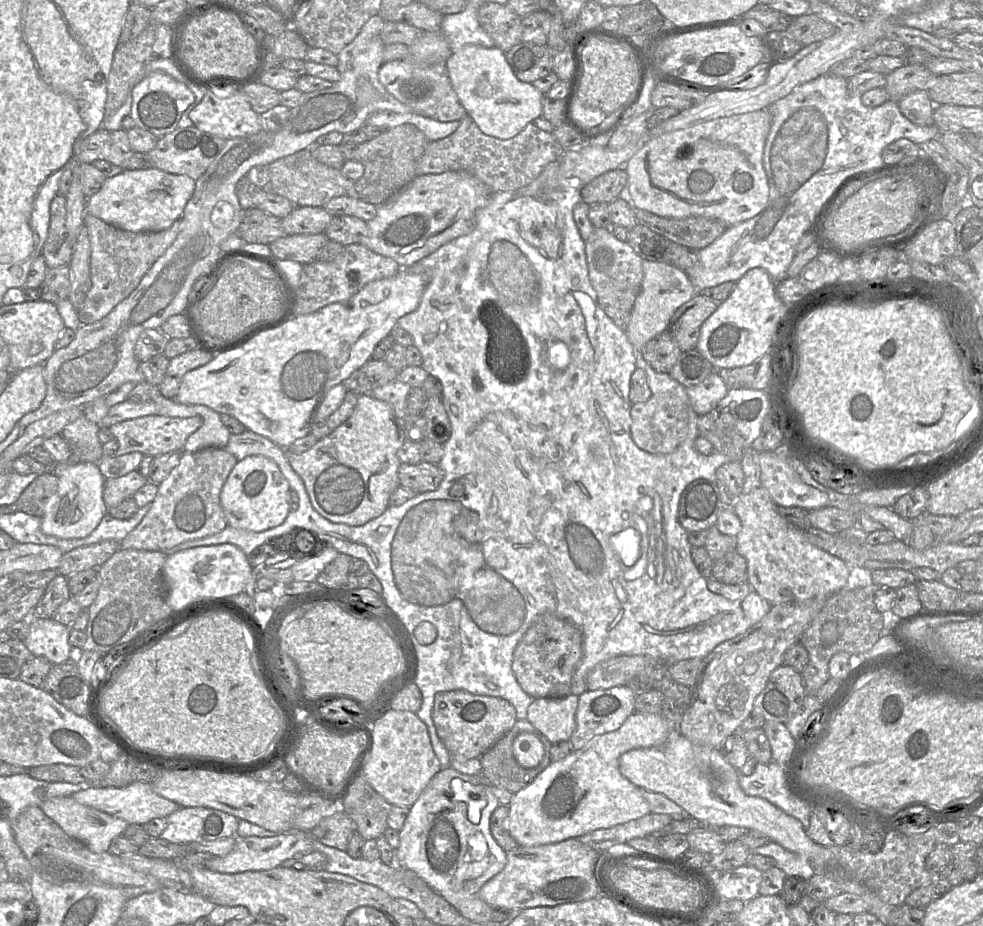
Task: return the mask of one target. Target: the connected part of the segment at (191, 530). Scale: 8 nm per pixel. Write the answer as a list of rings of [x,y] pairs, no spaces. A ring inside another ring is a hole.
[[[208,447],[194,453],[183,452],[179,464],[158,486],[157,495],[150,504],[149,511],[138,526],[119,543],[119,549],[162,552],[183,542],[205,538],[223,531],[228,523],[220,504],[220,493],[237,462],[236,457],[224,448]]]

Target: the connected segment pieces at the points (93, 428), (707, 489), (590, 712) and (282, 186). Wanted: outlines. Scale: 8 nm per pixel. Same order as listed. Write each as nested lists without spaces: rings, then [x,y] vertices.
[[[81,416],[65,426],[61,436],[69,444],[72,455],[67,463],[93,463],[102,457],[102,444],[98,439],[98,424]]]
[[[699,479],[682,494],[678,520],[689,533],[709,529],[724,508],[716,482]]]
[[[628,685],[585,691],[579,695],[575,716],[576,728],[569,740],[572,751],[580,750],[596,736],[618,730],[625,720],[635,712],[635,696],[636,692]]]
[[[312,148],[304,149],[292,155],[277,159],[269,165],[269,190],[285,197],[295,207],[323,207],[332,198],[354,194],[354,183],[341,172],[319,162],[312,155]]]

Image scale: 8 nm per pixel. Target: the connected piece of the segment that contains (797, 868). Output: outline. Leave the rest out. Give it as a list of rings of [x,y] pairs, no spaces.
[[[770,841],[752,851],[753,854],[768,856],[776,861],[776,867],[780,868],[787,877],[800,877],[808,881],[814,875],[814,868],[800,855],[793,853],[781,845]]]

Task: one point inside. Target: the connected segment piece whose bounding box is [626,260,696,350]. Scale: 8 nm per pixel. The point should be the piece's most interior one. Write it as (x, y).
(665, 287)

